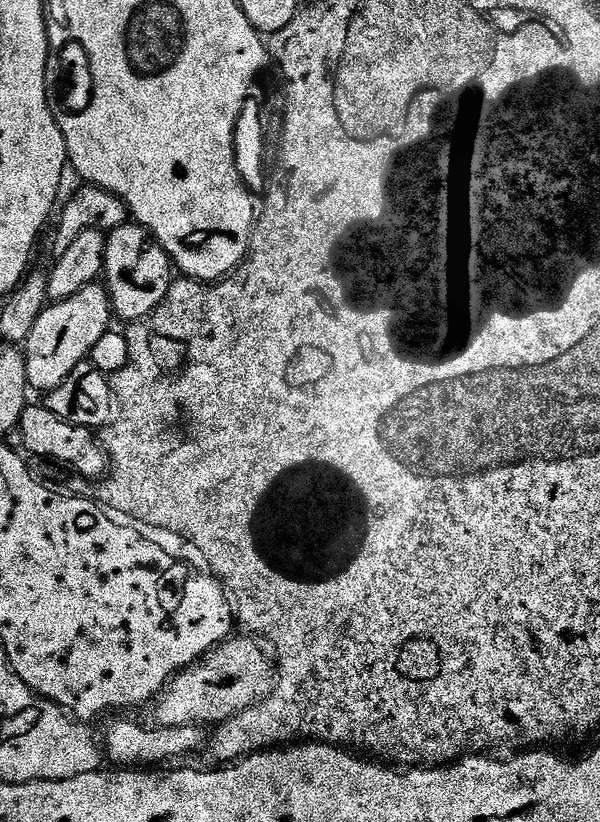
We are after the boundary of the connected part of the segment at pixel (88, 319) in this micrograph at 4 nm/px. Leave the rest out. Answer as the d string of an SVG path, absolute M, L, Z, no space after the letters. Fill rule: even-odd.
M100 282L78 290L74 298L49 303L38 322L34 322L34 330L30 330L26 341L24 361L29 389L36 391L37 388L41 394L47 394L62 386L67 376L91 357L98 338L113 327L112 320L112 300L107 287Z

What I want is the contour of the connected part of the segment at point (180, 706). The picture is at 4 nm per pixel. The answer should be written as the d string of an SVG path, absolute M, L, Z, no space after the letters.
M248 634L238 636L216 645L202 660L183 668L164 685L151 705L152 716L159 727L215 726L271 696L274 687L274 664L269 653L267 656L260 649L259 639Z

